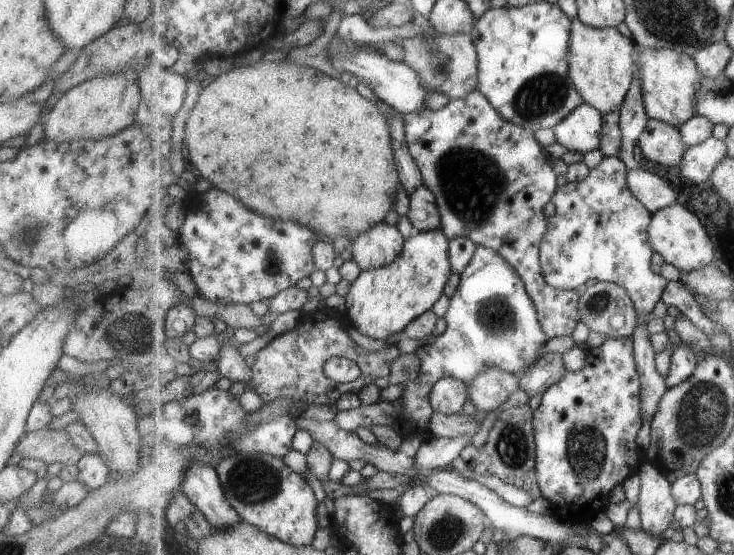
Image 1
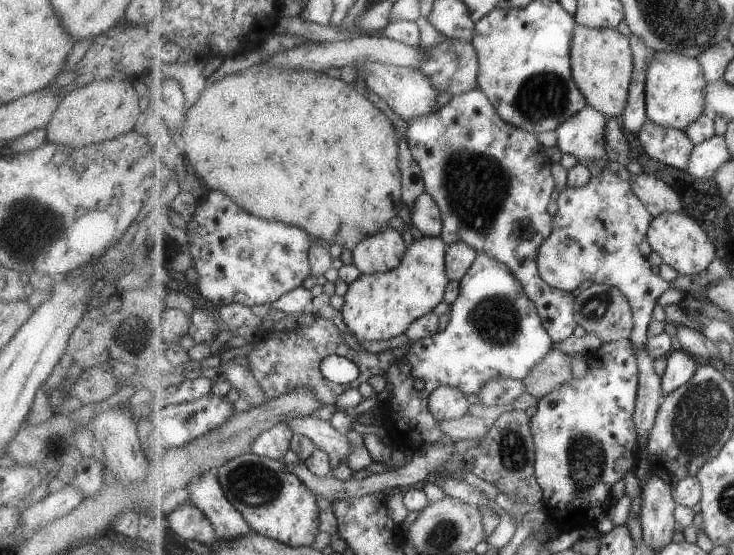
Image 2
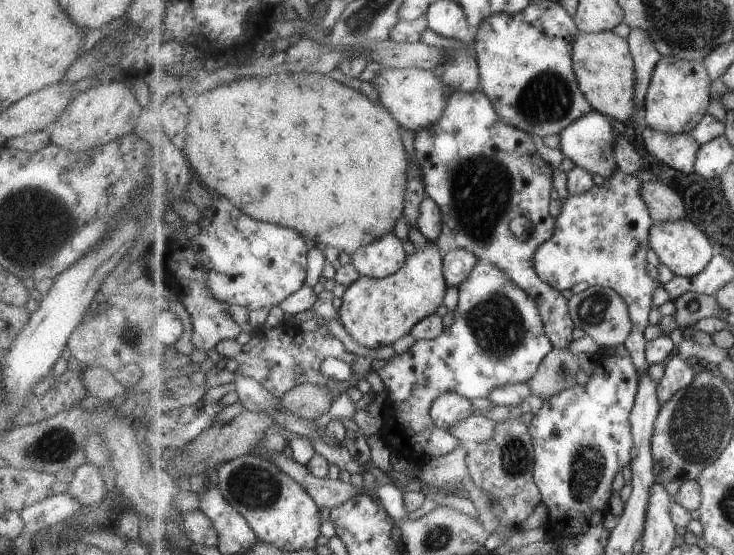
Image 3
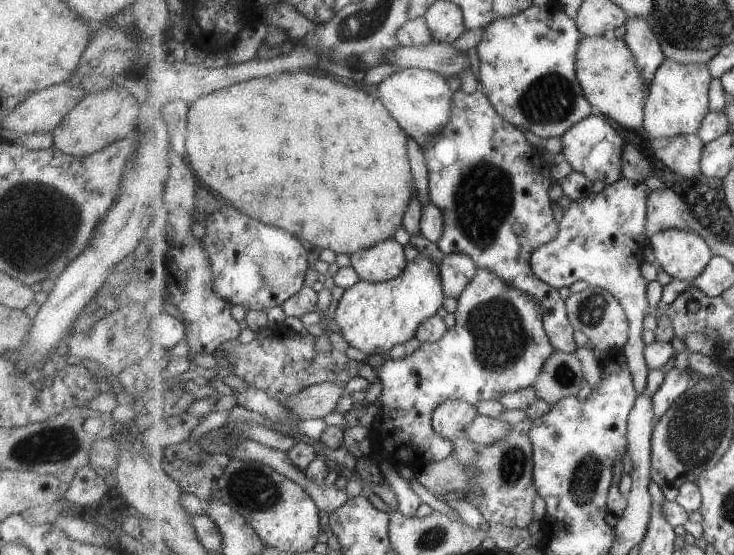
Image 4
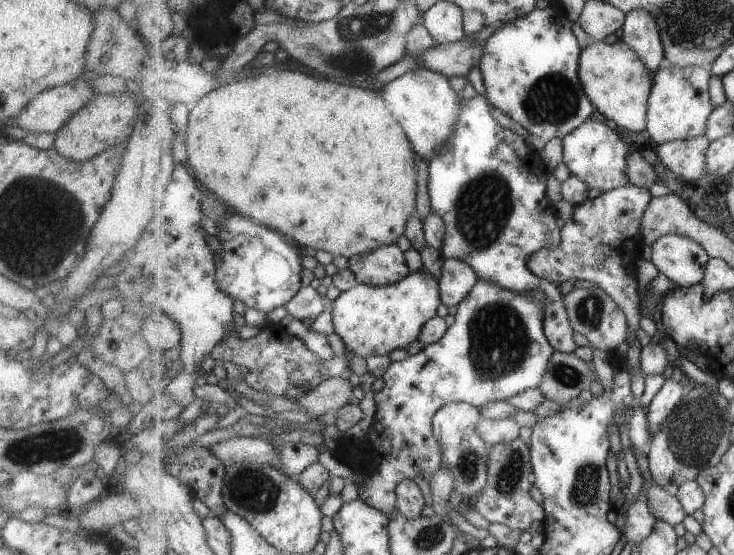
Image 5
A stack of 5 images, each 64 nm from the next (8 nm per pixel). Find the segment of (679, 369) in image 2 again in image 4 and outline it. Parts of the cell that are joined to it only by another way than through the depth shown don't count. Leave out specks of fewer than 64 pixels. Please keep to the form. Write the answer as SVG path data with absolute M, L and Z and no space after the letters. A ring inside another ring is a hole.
M675 366L665 373L664 381L652 396L655 422L659 422L665 416L665 412L675 404L675 400L687 392L689 386L691 386L691 374L686 369L679 370Z

